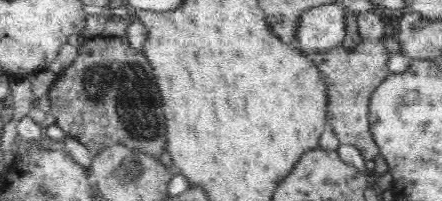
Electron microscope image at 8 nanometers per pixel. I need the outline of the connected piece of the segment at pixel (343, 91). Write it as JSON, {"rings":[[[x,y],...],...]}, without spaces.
{"rings":[[[365,39],[354,48],[338,45],[326,51],[318,51],[312,59],[327,87],[328,121],[333,127],[333,133],[337,135],[340,145],[355,146],[365,160],[374,159],[379,154],[369,125],[369,106],[373,91],[391,73],[387,67],[389,58],[382,39]]]}

